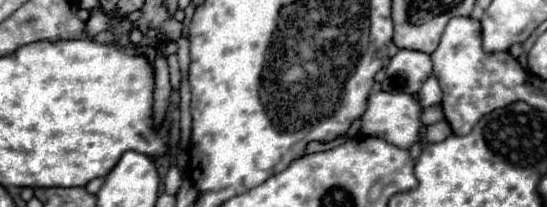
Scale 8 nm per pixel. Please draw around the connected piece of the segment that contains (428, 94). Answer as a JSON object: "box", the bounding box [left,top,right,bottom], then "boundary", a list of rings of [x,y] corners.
{"box":[418,75,442,109],"boundary":[[[430,75],[424,85],[420,87],[418,91],[418,101],[420,105],[426,109],[426,107],[432,107],[432,105],[440,105],[442,101],[442,89],[438,85],[438,79],[434,75]]]}

